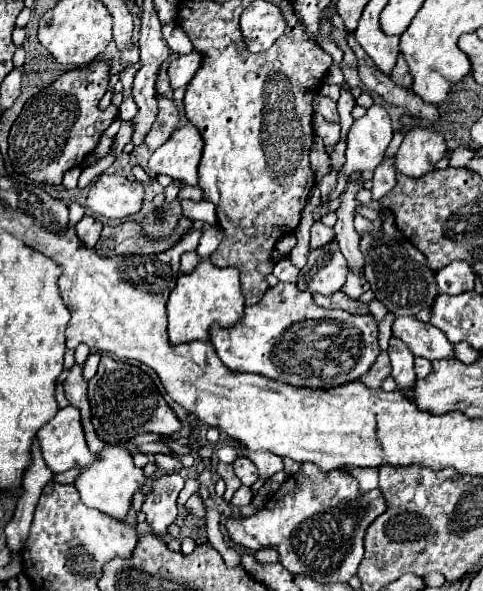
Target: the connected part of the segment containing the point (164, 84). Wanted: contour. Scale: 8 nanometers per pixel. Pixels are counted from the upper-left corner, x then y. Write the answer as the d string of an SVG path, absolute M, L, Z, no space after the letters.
M162 67L162 69L160 69L160 73L158 73L156 89L158 89L158 93L160 93L160 95L168 95L168 93L172 91L172 87L170 87L170 79L168 79L168 73L166 73L166 67Z

